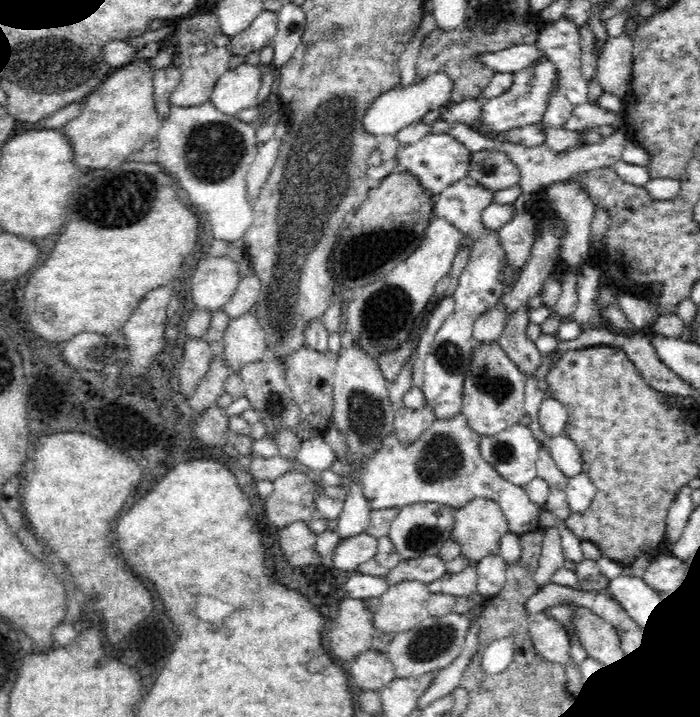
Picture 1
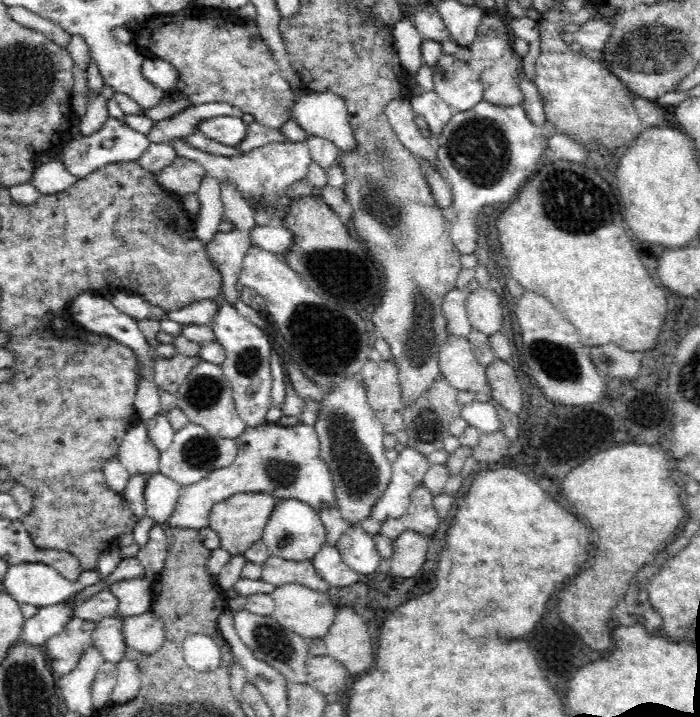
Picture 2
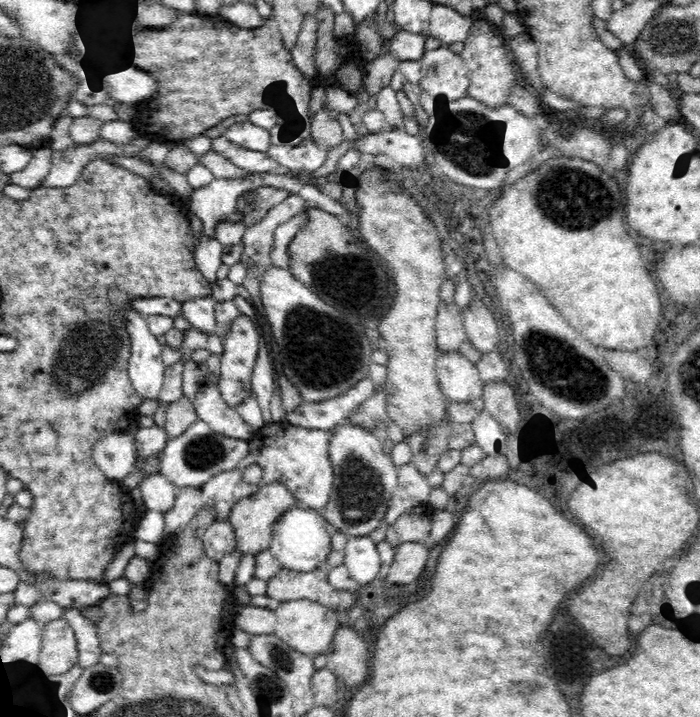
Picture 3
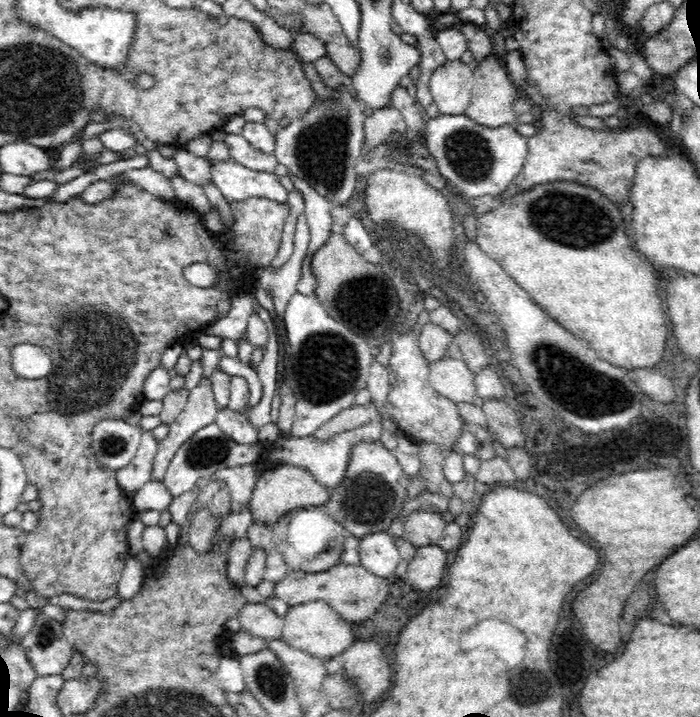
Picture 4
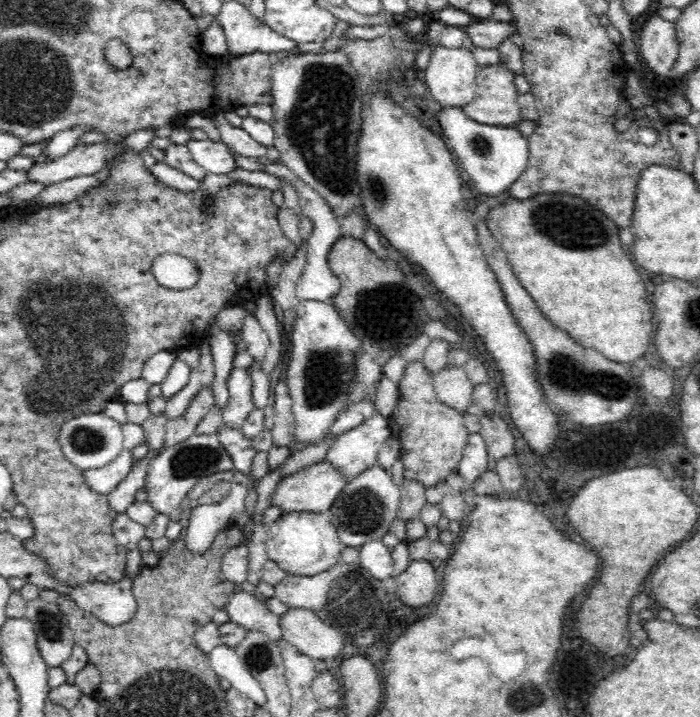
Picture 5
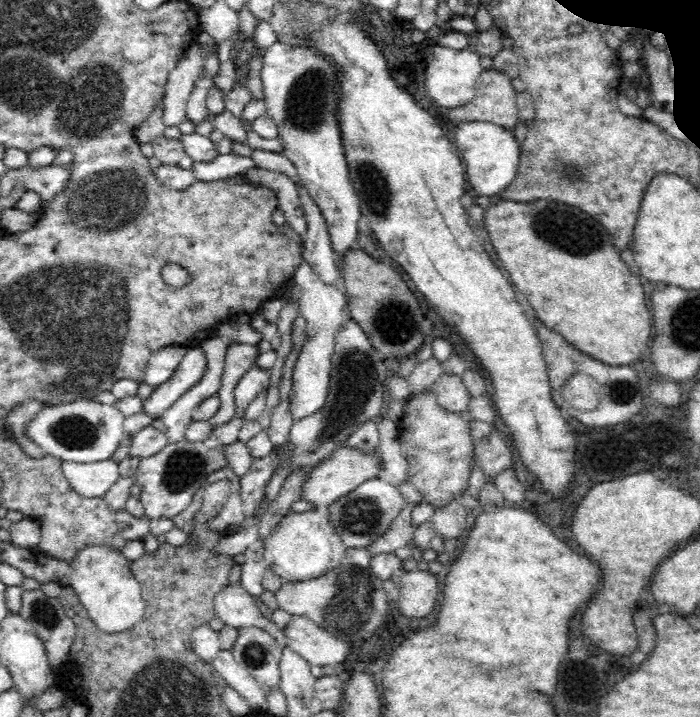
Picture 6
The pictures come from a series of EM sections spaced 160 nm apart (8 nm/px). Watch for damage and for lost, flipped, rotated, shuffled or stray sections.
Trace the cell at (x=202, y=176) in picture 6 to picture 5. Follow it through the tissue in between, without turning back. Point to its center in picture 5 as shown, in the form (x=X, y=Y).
(x=318, y=283)

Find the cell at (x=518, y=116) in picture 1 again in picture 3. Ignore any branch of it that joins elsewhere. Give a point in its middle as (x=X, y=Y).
(x=243, y=134)

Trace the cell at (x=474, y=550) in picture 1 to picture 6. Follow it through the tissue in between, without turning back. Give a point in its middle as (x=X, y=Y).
(x=346, y=468)

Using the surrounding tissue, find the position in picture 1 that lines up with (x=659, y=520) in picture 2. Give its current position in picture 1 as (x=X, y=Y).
(x=44, y=519)

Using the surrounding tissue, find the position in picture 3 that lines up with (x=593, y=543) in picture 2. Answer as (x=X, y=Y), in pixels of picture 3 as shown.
(x=601, y=546)

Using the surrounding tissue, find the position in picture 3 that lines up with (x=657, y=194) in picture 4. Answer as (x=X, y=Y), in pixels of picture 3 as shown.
(x=658, y=182)

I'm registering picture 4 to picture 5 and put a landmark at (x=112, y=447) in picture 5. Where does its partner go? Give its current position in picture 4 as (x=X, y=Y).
(x=128, y=443)

